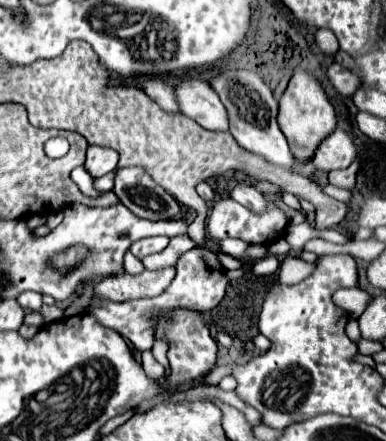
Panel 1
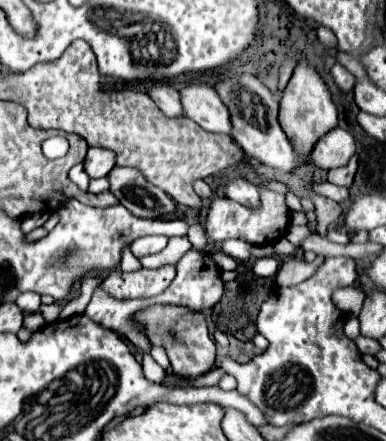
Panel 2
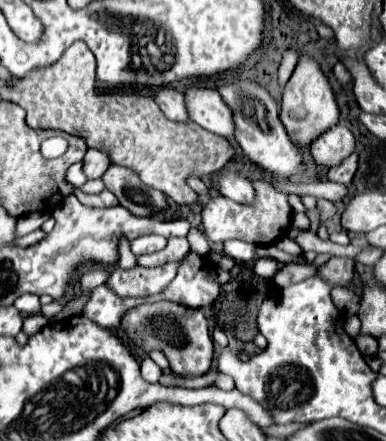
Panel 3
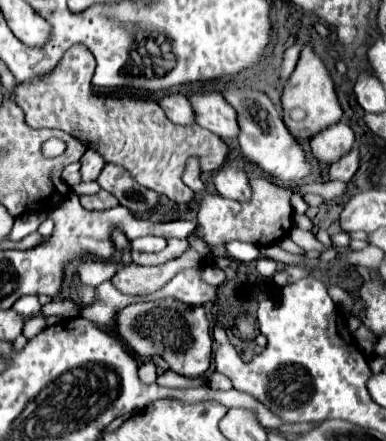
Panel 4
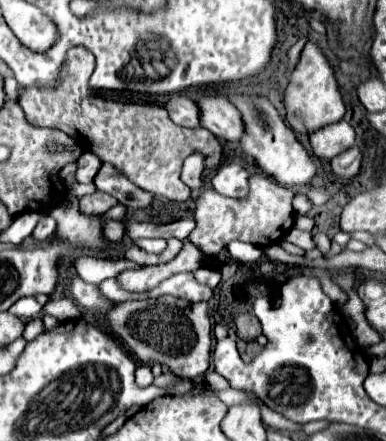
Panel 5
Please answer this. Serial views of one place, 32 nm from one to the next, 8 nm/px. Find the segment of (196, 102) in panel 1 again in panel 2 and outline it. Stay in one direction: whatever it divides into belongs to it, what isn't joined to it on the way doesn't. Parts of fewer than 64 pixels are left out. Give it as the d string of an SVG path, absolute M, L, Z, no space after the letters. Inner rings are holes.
M202 82L184 84L180 90L180 102L190 120L206 128L208 132L230 134L230 114L218 92Z

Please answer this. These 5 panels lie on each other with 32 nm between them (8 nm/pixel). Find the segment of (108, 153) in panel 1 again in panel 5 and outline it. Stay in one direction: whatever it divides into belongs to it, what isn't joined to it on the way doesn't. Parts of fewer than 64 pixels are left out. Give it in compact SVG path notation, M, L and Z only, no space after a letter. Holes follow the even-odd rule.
M86 150L78 160L78 172L76 172L78 182L92 182L94 176L98 174L100 166L102 166L102 160L94 152Z

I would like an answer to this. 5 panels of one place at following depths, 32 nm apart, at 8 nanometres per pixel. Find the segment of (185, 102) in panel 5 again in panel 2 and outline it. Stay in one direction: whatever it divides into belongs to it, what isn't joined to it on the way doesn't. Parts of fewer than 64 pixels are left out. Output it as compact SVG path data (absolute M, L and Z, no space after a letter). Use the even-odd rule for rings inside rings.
M148 82L148 94L150 98L160 106L160 110L166 114L166 116L182 116L184 110L182 110L182 104L180 104L180 96L178 96L178 90L174 86L170 86L168 82Z

